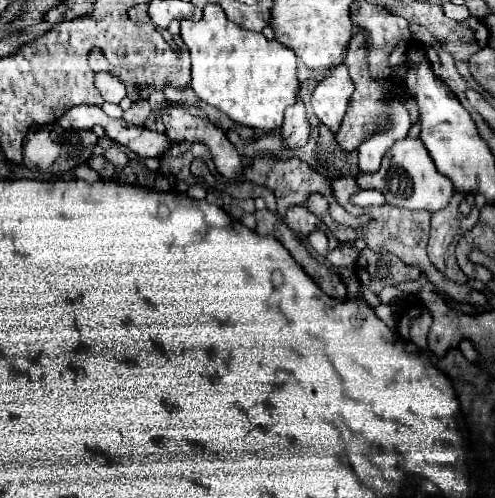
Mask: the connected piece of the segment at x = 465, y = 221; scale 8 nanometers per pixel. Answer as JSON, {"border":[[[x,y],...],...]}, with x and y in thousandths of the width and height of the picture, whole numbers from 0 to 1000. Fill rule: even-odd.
{"border":[[[919,388],[907,404],[907,412],[883,428],[871,432],[871,476],[863,492],[863,512],[871,528],[911,564],[919,568],[943,568],[943,556],[927,540],[919,524],[919,496],[931,472],[952,456],[952,436],[956,448],[968,440],[968,424],[956,416],[956,424],[939,436],[927,428],[927,408],[939,400],[935,388]]]}

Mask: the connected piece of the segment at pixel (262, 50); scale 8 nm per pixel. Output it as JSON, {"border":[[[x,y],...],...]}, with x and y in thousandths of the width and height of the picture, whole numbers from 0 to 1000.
{"border":[[[418,10],[406,42],[366,42],[366,78],[386,110],[386,175],[398,195],[446,219],[475,247],[560,263],[572,247],[572,223],[596,211],[600,114],[560,82],[539,82],[531,66],[511,66],[467,46],[442,10]]]}

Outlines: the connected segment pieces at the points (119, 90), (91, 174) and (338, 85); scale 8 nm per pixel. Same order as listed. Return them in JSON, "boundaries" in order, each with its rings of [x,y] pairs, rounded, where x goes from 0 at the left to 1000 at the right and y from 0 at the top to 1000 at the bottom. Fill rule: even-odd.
{"boundaries":[[[[192,147],[192,171],[204,187],[204,195],[220,207],[240,207],[253,195],[253,171],[224,147]]],[[[176,331],[152,335],[152,355],[156,355],[156,359],[168,359],[168,363],[176,363],[176,367],[188,367],[188,363],[200,359],[200,351],[196,351],[184,335],[176,335]]],[[[681,131],[653,163],[644,163],[640,179],[628,191],[628,215],[640,239],[669,263],[685,255],[697,219],[705,211],[713,187],[709,155],[701,151],[701,135]]]]}

